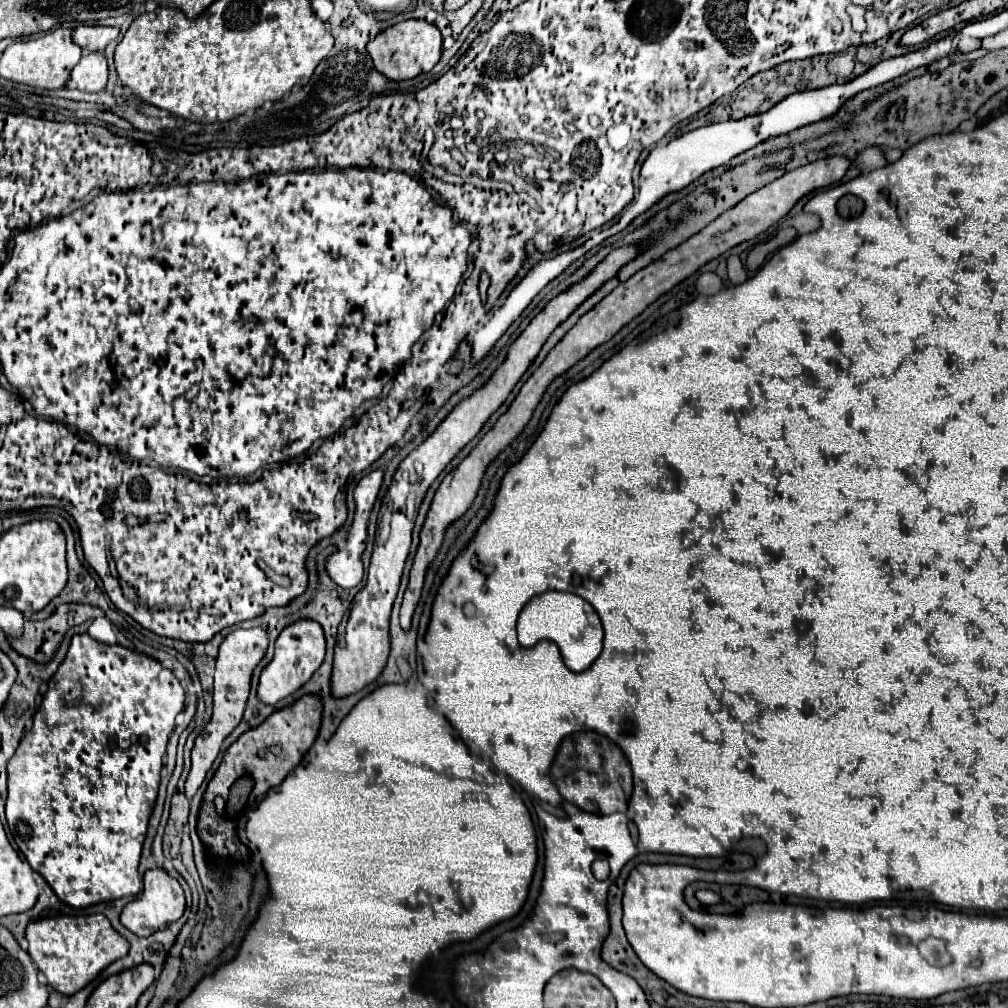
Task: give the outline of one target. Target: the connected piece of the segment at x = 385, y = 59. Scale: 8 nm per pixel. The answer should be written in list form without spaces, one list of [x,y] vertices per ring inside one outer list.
[[[425,19],[401,21],[387,27],[375,39],[371,39],[367,43],[367,51],[373,59],[375,69],[383,73],[387,79],[393,81],[413,79],[419,73],[427,73],[437,65],[441,57],[441,31],[433,23],[427,23]]]

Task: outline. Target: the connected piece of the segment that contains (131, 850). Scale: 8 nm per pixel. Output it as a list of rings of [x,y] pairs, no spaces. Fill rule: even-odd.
[[[87,633],[73,635],[69,651],[65,661],[59,665],[57,673],[49,681],[49,689],[41,701],[41,707],[35,711],[33,727],[25,737],[21,739],[15,755],[11,757],[11,763],[7,763],[9,773],[9,797],[7,797],[7,823],[13,833],[13,839],[29,865],[43,875],[43,879],[51,885],[55,895],[71,905],[71,907],[89,907],[101,901],[113,901],[121,897],[131,897],[141,893],[141,879],[137,873],[141,847],[147,831],[147,821],[153,811],[155,799],[157,799],[157,787],[159,787],[159,771],[163,767],[163,755],[167,747],[169,733],[175,727],[175,717],[183,711],[185,703],[185,691],[179,683],[179,679],[165,669],[157,659],[151,659],[143,653],[135,653],[121,645],[105,645],[95,639],[91,639]]]

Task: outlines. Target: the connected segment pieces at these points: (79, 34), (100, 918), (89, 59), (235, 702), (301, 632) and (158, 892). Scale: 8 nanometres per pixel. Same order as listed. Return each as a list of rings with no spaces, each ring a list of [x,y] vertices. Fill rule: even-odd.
[[[81,25],[73,31],[73,41],[85,51],[103,51],[113,39],[117,39],[117,27],[91,27]]]
[[[89,915],[89,917],[49,917],[39,919],[27,925],[27,941],[29,955],[39,967],[39,971],[47,977],[49,985],[63,993],[73,995],[83,989],[89,981],[93,981],[107,965],[115,959],[127,955],[127,939],[119,935],[105,915]]]
[[[85,53],[71,73],[79,91],[97,93],[107,85],[107,59],[103,53]]]
[[[235,629],[231,631],[219,647],[217,655],[217,669],[215,669],[215,691],[213,691],[213,717],[203,727],[203,731],[195,739],[195,747],[191,751],[191,771],[185,781],[185,797],[191,799],[201,783],[205,781],[207,771],[211,769],[213,761],[217,759],[223,739],[241,723],[245,703],[247,703],[247,689],[251,687],[251,675],[255,665],[263,659],[267,651],[267,633],[261,629]]]
[[[303,619],[285,627],[275,641],[273,661],[261,671],[257,687],[259,701],[265,705],[277,705],[281,699],[299,691],[311,679],[311,675],[321,667],[323,657],[325,657],[325,637],[317,621]]]
[[[149,869],[143,877],[143,893],[123,907],[121,923],[137,937],[149,937],[155,931],[167,927],[169,923],[181,919],[183,913],[185,913],[185,895],[179,881],[173,879],[163,869]]]

